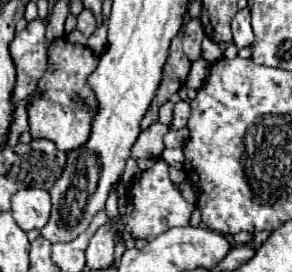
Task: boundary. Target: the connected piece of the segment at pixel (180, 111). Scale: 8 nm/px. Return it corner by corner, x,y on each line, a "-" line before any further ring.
179,101
175,103
175,109
173,109
173,121
169,125
169,129
181,129
187,125
187,119
189,119
189,103
185,101

